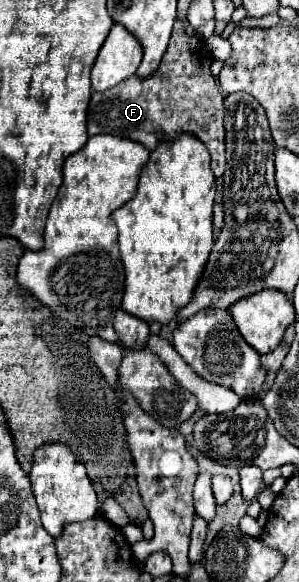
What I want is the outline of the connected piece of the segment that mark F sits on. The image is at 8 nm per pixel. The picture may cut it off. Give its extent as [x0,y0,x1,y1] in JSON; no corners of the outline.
[87,23,225,177]

